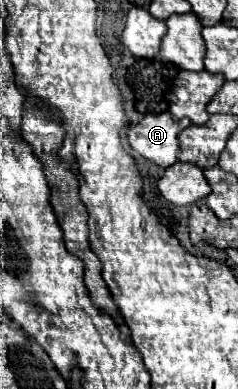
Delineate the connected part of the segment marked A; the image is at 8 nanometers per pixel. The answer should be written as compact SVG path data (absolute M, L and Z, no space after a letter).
M168 112L146 114L128 130L128 142L142 158L168 168L178 158L178 132L186 126L190 126L190 120L172 120Z

